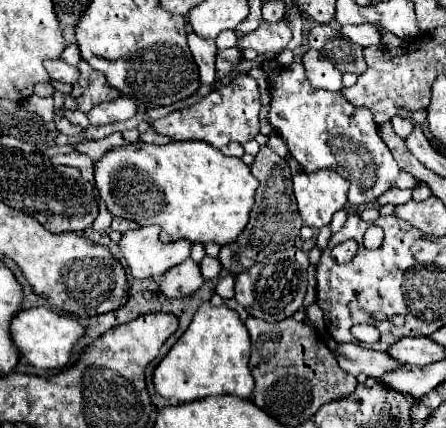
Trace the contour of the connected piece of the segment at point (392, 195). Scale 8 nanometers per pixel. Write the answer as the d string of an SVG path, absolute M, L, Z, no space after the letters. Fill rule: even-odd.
M387 190L377 202L383 206L383 204L393 204L393 206L399 206L399 204L407 204L411 200L411 190Z

